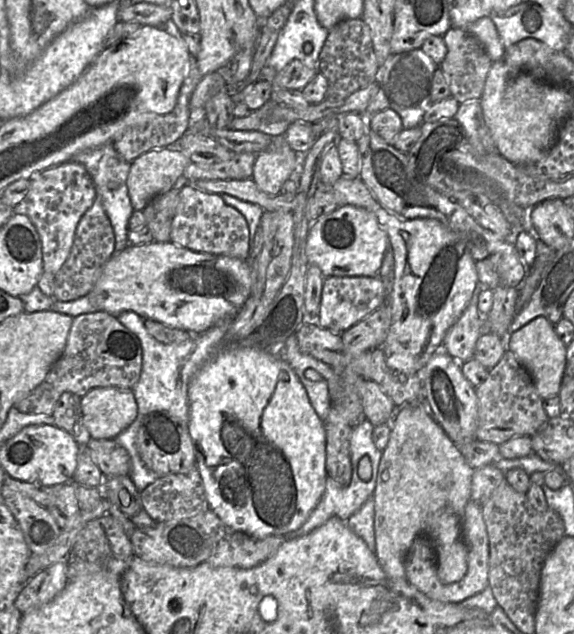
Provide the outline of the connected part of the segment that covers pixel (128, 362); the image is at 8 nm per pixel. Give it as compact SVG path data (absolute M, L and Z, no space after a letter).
M104 311L73 318L63 354L46 379L16 407L27 414L52 415L63 393L82 397L92 389L117 387L132 389L142 371L142 347L138 337L122 325L118 318Z

